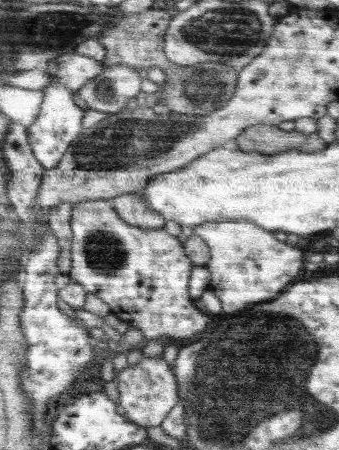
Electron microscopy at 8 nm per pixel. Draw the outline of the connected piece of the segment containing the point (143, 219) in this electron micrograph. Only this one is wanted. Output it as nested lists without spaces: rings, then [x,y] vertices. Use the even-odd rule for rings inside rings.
[[[138,193],[120,194],[111,200],[117,217],[132,227],[154,231],[165,226],[164,219],[153,210],[148,210],[143,203],[144,199]]]

